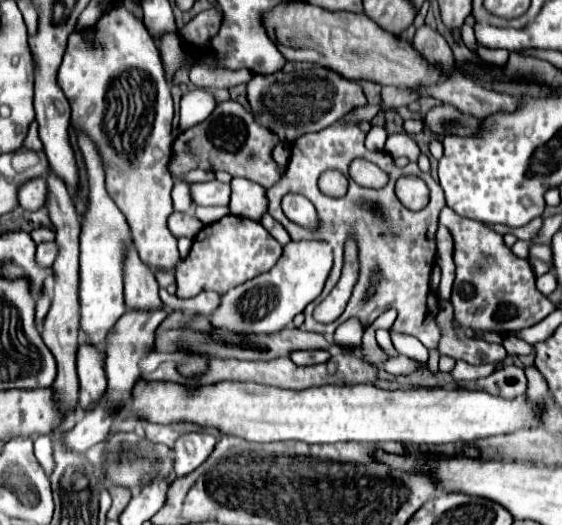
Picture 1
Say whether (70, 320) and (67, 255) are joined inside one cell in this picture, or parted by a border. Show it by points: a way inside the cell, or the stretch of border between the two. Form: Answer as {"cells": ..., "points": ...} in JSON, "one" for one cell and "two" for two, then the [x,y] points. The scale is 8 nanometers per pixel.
{"cells":"one","points":[[72,288]]}

